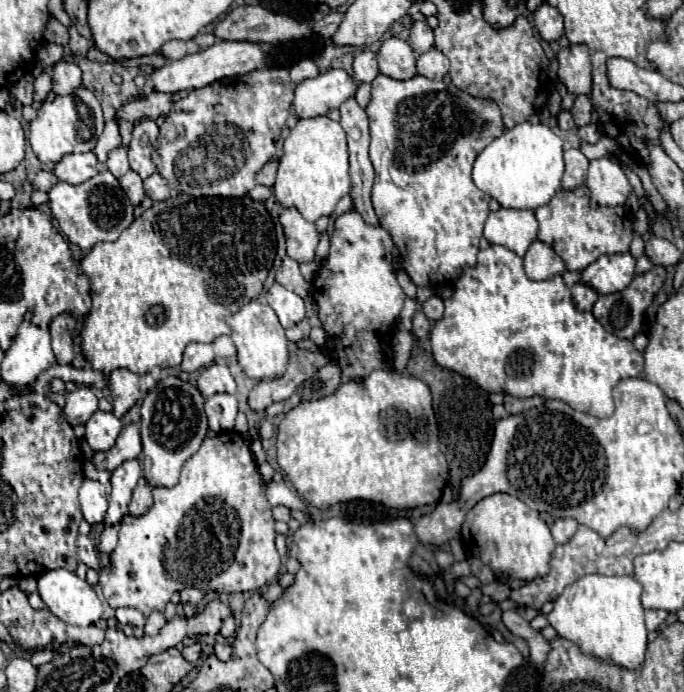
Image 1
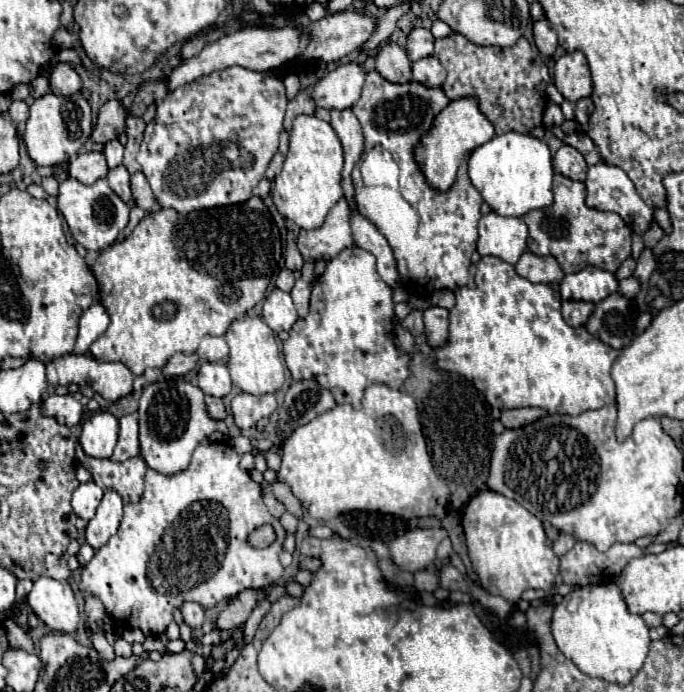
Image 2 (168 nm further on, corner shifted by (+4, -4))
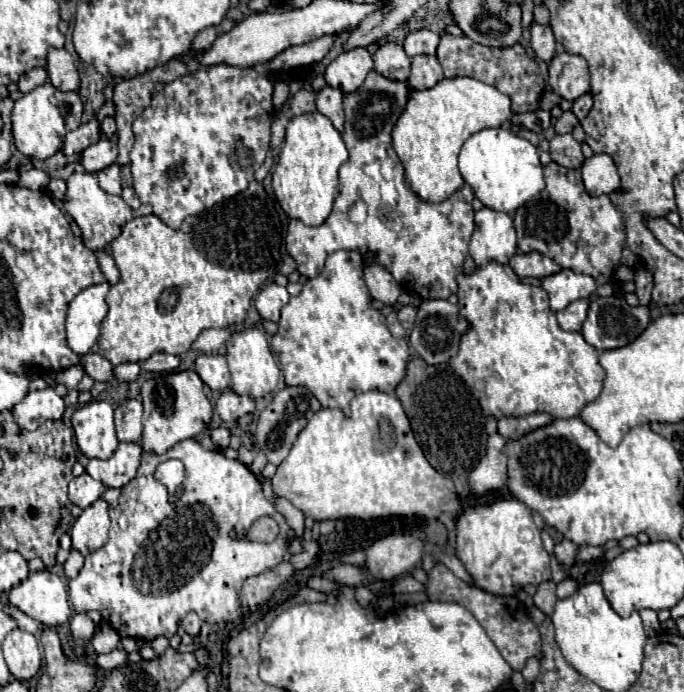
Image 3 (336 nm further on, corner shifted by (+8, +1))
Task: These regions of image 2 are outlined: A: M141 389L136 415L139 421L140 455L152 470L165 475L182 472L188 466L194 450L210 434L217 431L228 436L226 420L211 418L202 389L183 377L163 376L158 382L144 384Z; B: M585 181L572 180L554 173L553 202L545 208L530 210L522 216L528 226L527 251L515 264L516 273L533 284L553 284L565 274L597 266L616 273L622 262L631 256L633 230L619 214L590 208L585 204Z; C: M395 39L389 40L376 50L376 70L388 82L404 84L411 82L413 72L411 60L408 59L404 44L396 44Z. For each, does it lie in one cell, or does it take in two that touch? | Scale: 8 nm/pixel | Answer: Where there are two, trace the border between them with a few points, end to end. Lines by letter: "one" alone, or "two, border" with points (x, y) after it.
A: one
B: two, border (527, 251), (537, 255), (550, 254), (565, 273)
C: one

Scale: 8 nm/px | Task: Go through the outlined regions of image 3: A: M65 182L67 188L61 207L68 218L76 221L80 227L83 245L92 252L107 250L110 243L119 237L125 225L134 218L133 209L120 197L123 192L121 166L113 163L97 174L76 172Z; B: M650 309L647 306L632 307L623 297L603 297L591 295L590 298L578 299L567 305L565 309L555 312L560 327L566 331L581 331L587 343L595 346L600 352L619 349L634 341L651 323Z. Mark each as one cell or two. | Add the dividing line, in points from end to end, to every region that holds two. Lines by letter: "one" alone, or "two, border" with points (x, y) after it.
A: two, border (97, 174), (98, 183), (107, 192), (119, 196)
B: two, border (589, 298), (586, 314), (581, 330)

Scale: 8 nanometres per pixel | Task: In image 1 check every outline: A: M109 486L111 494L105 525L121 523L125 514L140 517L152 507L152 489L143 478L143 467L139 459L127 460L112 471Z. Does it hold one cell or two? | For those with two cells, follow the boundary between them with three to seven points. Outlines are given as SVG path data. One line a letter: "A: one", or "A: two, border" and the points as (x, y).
A: two, border (142, 478), (132, 490), (127, 513)

